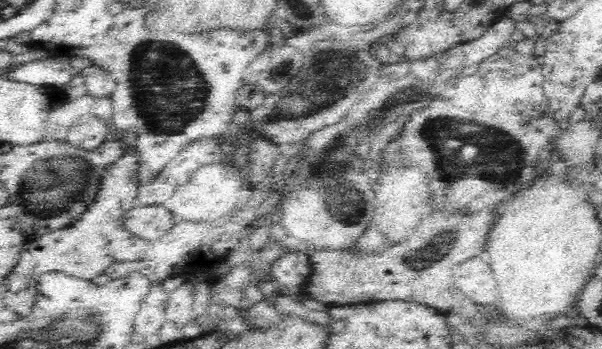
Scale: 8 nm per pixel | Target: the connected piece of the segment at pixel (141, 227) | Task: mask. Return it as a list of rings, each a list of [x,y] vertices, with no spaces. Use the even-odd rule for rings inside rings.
[[[154,204],[136,205],[122,215],[120,222],[128,234],[152,243],[163,240],[165,233],[174,227],[176,220],[165,207]]]

